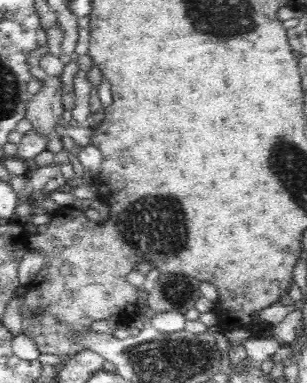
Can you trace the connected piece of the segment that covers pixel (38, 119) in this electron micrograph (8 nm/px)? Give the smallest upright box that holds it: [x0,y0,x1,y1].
[26,76,64,138]

